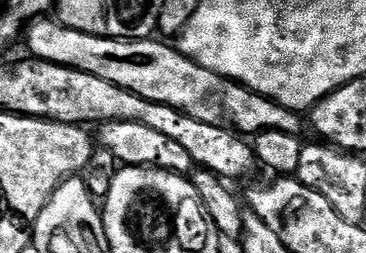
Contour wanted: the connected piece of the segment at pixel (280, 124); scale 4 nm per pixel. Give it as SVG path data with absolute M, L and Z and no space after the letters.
M56 18L33 20L26 29L26 40L27 36L28 48L32 51L29 53L35 59L106 78L106 82L114 82L114 86L122 90L130 90L152 104L176 108L185 116L221 126L229 124L237 133L248 138L255 138L266 131L281 131L282 134L297 137L301 135L301 113L292 112L278 101L250 91L244 84L198 66L198 62L182 55L179 47L172 45L171 48L168 45L171 43L163 39L108 40L105 36L67 28Z

